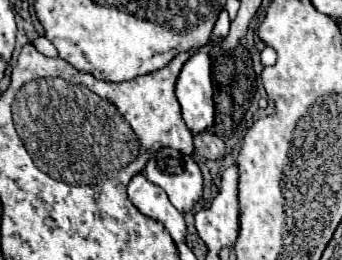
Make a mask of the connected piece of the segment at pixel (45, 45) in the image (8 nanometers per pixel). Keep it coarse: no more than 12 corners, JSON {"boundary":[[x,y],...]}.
{"boundary":[[37,37],[35,47],[47,57],[57,57],[47,37]]}

